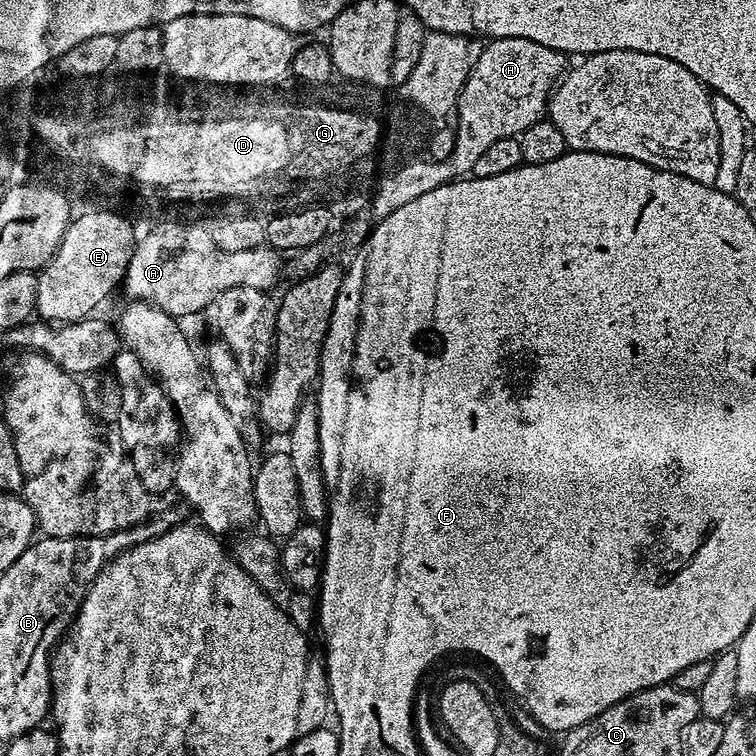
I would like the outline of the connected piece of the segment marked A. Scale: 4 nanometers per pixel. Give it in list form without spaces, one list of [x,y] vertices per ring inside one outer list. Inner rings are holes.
[[[163,219],[149,228],[152,229],[136,241],[122,292],[132,300],[153,304],[177,318],[192,316],[204,307],[215,305],[218,297],[234,286],[254,286],[254,290],[268,292],[279,282],[280,271],[286,268],[285,257],[275,248],[237,250],[235,254],[230,254],[230,250],[218,250],[207,227],[200,222]]]

